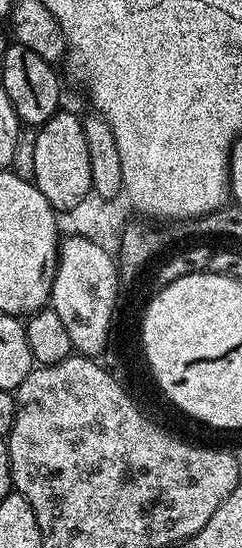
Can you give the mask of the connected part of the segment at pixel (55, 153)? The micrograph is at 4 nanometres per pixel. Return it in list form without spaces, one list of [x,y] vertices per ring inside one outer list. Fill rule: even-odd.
[[[58,110],[51,119],[37,128],[35,138],[35,174],[33,183],[58,213],[66,214],[79,206],[93,190],[91,157],[84,137],[82,117],[73,112]]]

